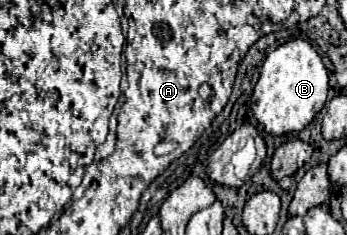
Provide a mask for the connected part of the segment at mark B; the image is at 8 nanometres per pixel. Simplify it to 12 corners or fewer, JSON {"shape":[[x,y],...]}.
{"shape":[[306,40],[270,52],[252,94],[272,134],[322,110],[328,70]]}

